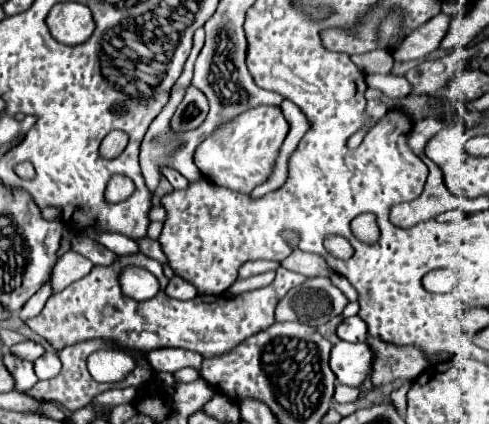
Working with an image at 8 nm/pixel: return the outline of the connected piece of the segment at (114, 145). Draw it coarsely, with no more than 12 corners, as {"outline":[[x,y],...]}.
{"outline":[[109,132],[101,142],[101,156],[115,158],[125,150],[125,132]]}

